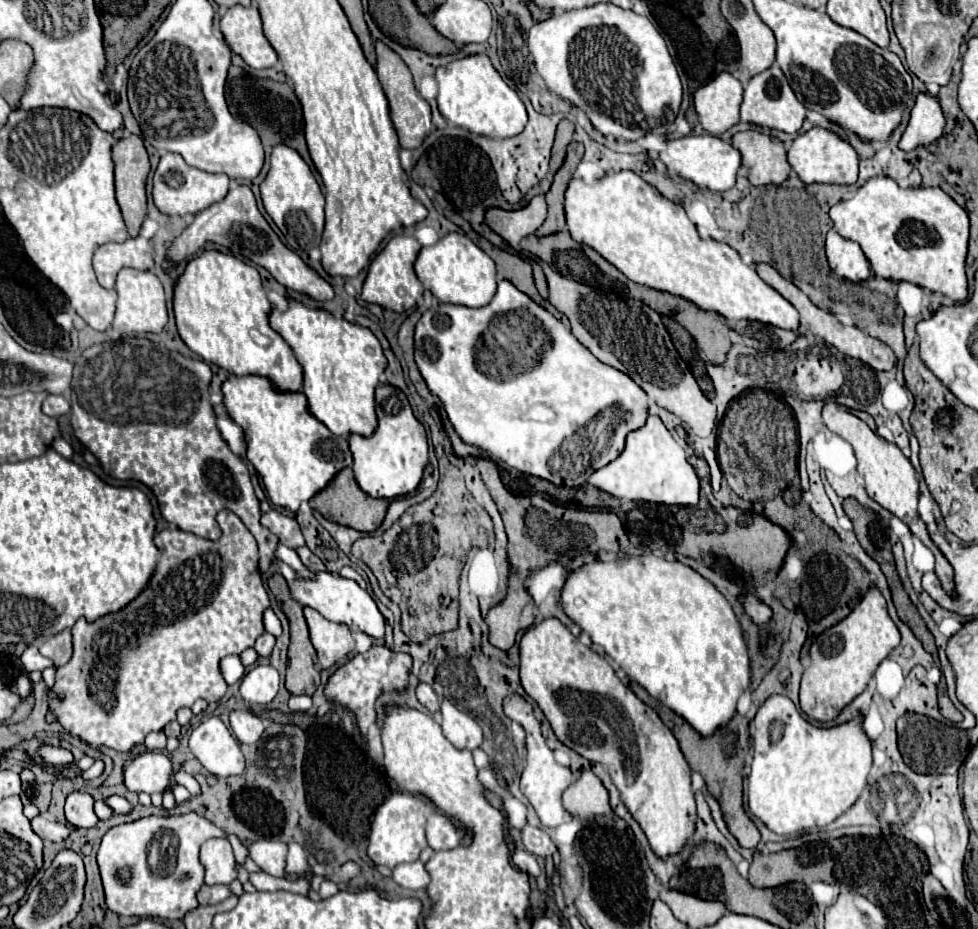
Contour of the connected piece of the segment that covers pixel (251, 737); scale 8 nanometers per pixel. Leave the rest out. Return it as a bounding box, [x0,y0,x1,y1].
[230,710,266,744]

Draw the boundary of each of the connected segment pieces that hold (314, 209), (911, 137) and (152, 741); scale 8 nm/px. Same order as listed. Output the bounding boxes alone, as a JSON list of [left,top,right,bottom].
[[260,144,324,252],[898,92,946,152],[144,732,167,748]]

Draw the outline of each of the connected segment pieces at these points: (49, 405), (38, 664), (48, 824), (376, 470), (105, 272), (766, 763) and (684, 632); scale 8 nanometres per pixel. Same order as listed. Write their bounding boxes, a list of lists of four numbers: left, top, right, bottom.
[[42,396,70,418],[20,646,52,672],[32,816,70,842],[348,384,428,498],[94,236,152,288],[748,694,872,834],[558,554,750,736]]

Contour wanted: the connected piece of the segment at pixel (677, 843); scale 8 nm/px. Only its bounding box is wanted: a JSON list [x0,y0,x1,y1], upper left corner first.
[520,618,696,856]

